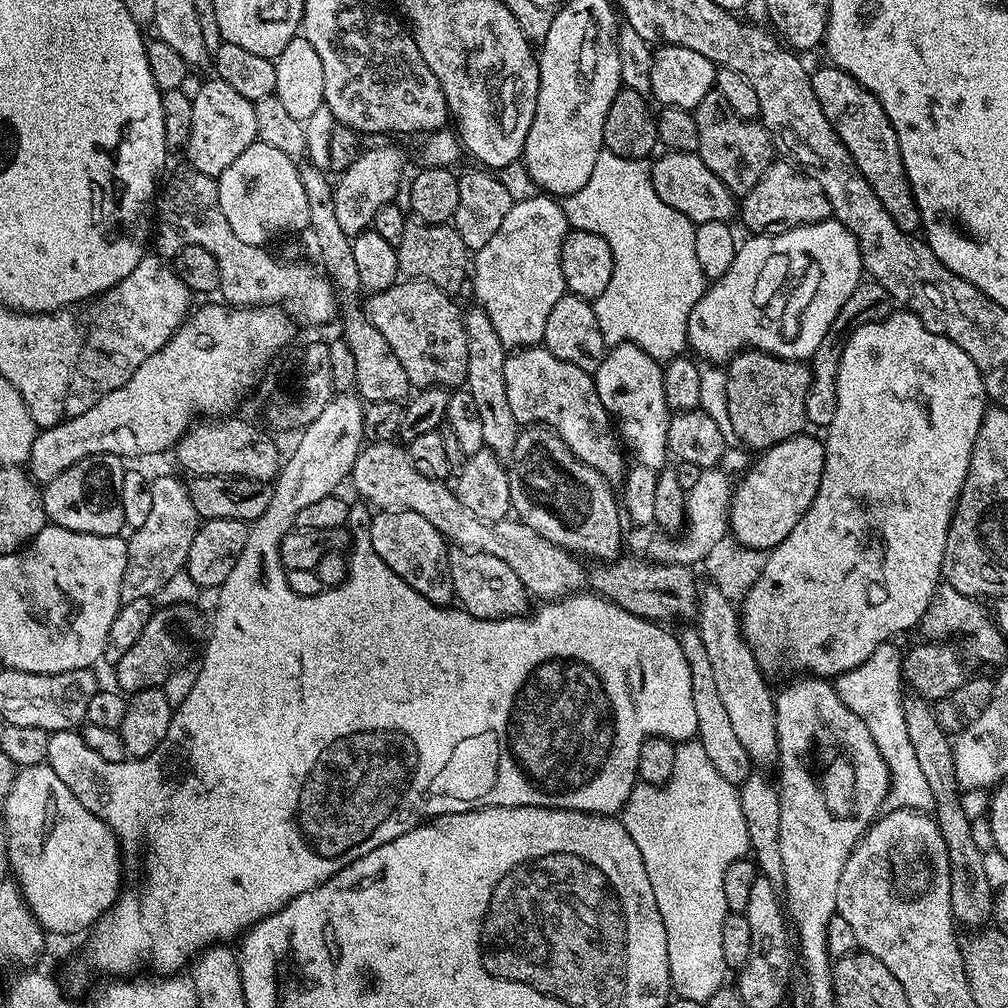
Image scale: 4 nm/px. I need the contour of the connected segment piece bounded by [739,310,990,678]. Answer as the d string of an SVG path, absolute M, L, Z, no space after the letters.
M894 310L880 323L867 324L852 332L852 337L842 350L836 393L838 406L834 410L834 422L830 422L823 437L824 469L818 494L810 510L802 514L798 526L794 526L794 530L786 534L786 538L777 548L768 552L768 561L761 577L745 593L739 609L740 633L744 635L744 641L754 654L760 671L765 674L796 672L792 674L807 674L812 678L835 678L866 662L866 658L870 658L876 648L883 648L891 641L888 640L891 636L908 632L919 625L922 614L926 614L932 595L942 580L940 567L946 550L948 527L956 509L956 500L966 482L974 438L978 438L982 418L990 407L982 374L978 366L974 366L970 354L954 346L954 342L950 342L945 336L926 330L924 323L907 310Z

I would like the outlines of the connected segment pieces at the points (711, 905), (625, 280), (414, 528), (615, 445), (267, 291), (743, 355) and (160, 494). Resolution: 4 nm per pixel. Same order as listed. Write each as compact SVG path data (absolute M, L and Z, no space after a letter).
M677 770L661 784L637 782L618 816L630 838L634 838L634 846L638 846L642 862L646 862L646 878L650 878L654 902L658 902L658 914L662 914L662 926L666 926L666 954L670 958L672 992L679 999L698 1002L702 1006L714 998L719 988L725 987L724 975L730 972L722 954L722 922L729 914L722 878L726 878L726 866L730 866L730 862L745 859L750 852L746 818L742 814L737 785L726 782L722 774L703 771Z
M602 154L594 166L594 174L590 174L590 182L586 182L586 186L582 186L582 190L563 197L562 207L565 214L568 215L568 223L573 229L581 228L590 234L598 234L602 238L606 238L606 242L610 242L610 252L614 254L614 274L610 278L608 285L606 285L606 290L602 290L602 294L592 304L594 314L598 318L598 330L602 330L602 338L605 345L637 344L642 351L661 362L667 362L673 356L681 355L689 347L688 319L698 302L698 298L702 298L706 287L706 277L695 254L695 232L697 225L687 220L682 214L678 214L678 210L666 206L666 202L662 202L662 198L658 198L658 194L652 192L652 174L649 161L647 159L624 160L621 156Z
M377 511L372 517L370 539L388 571L394 573L406 588L418 590L418 594L430 604L448 606L451 605L448 603L453 603L452 578L448 565L449 545L441 532L430 526L426 518L422 518L422 514Z
M546 347L522 348L513 351L506 358L506 399L510 401L510 410L519 424L547 424L559 434L562 442L566 442L566 446L575 456L582 458L586 466L594 466L594 470L598 470L598 474L602 474L602 478L606 478L609 484L616 486L625 479L626 452L612 417L602 406L602 398L598 398L593 373L582 370L570 362L562 362L562 358L554 358L554 354L550 354Z
M182 166L161 187L156 202L156 221L154 224L153 243L155 253L166 260L175 259L178 250L182 246L201 246L207 250L218 262L218 274L220 275L219 295L229 305L237 308L263 308L265 306L283 306L285 309L296 311L295 319L301 325L304 324L328 324L332 319L337 319L336 300L338 293L332 286L331 280L315 263L296 264L300 262L285 262L283 259L275 260L267 251L267 247L250 242L242 242L238 234L234 234L230 222L226 222L226 214L222 214L218 202L218 182L213 176L202 174L193 168Z
M745 350L737 352L727 361L726 371L726 402L730 414L732 436L740 439L748 448L763 450L778 446L778 442L786 442L791 436L801 435L805 431L806 394L810 390L811 367L802 360L783 360L772 356L768 352L759 350Z
M160 476L151 481L150 515L142 526L131 529L127 537L126 574L122 574L123 602L134 602L134 598L155 597L188 563L190 542L202 521L194 510L194 502L188 493L187 483L172 476Z

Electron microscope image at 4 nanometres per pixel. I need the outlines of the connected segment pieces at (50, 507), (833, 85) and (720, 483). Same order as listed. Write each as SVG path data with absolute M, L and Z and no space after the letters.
M94 454L74 462L62 474L43 485L44 514L51 523L66 530L99 536L118 536L125 531L122 514L122 478L125 461L114 454Z
M823 67L811 73L814 94L818 94L818 106L822 106L822 114L826 114L830 126L834 126L840 141L846 150L850 150L858 170L862 170L866 182L870 182L874 194L878 194L882 206L886 206L888 213L896 219L896 224L903 232L915 233L918 228L916 200L912 196L912 187L900 157L894 126L890 126L890 118L886 118L882 102L878 102L870 90L863 88L843 68Z
M720 468L705 469L700 479L687 493L686 498L686 529L684 540L673 540L673 535L656 530L651 536L645 555L654 564L687 564L694 566L703 563L706 554L711 551L717 541L722 540L728 533L728 510L732 496L733 485Z

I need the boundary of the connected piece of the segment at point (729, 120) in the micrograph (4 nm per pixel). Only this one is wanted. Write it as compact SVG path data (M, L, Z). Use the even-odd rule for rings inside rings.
M715 90L698 102L694 115L698 122L698 155L702 162L706 162L706 166L718 174L733 196L747 196L754 186L758 186L758 178L762 178L762 174L774 162L772 133L764 129L763 123L747 120L730 110L726 98L722 98L722 94Z

